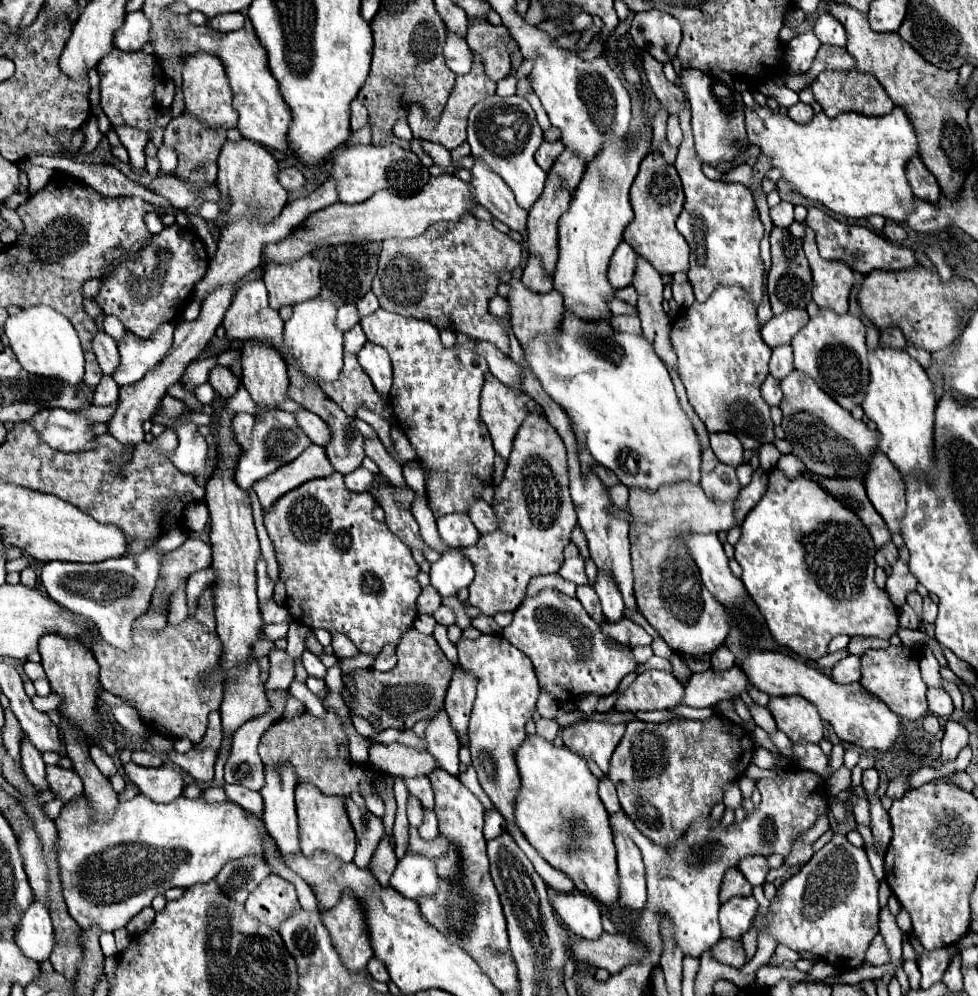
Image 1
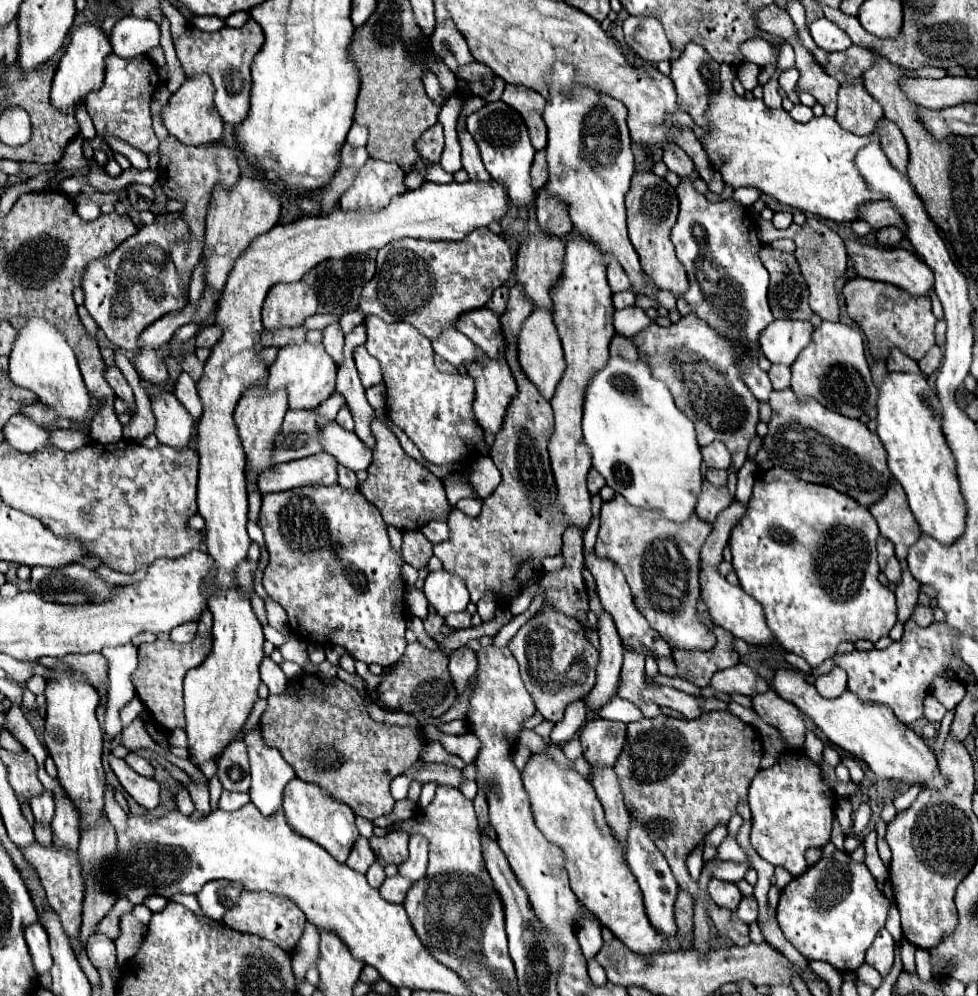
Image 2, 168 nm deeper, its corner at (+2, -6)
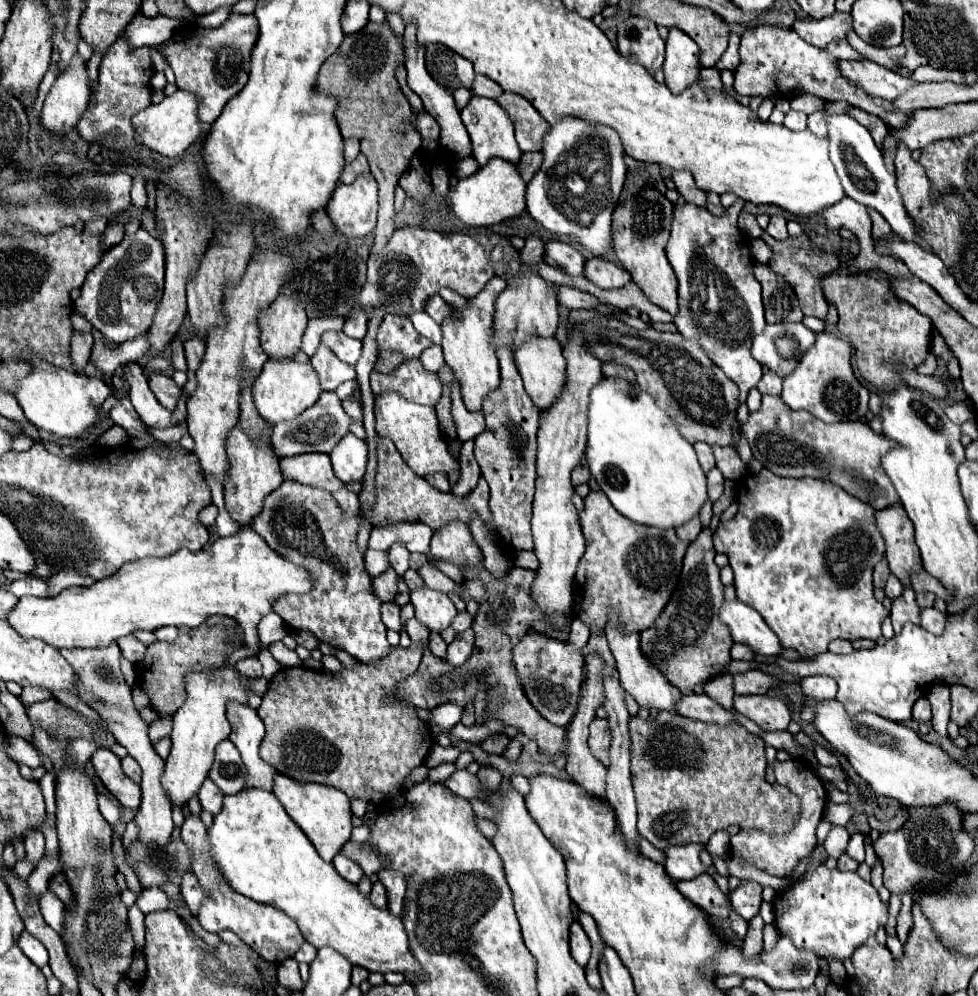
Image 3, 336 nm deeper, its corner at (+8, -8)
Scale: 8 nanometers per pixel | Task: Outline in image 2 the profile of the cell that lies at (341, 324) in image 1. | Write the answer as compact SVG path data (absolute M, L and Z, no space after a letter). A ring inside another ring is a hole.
M335 320L333 324L329 324L323 330L323 346L329 352L329 356L333 356L335 364L341 364L341 360L343 360L343 338L345 338L345 334L339 326L339 320Z

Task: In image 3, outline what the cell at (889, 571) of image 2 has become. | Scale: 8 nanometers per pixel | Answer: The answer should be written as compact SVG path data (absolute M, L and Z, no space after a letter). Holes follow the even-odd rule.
M891 574L889 580L887 580L887 584L885 584L885 596L887 596L889 600L895 600L895 598L901 596L901 594L903 594L903 586L901 586L901 582Z

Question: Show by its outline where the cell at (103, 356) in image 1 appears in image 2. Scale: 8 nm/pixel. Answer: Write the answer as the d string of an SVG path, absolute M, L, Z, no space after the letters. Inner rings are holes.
M115 364L105 366L103 376L105 376L105 380L109 382L109 386L113 388L113 392L115 392L117 398L125 400L127 404L135 404L135 402L133 402L133 390L131 390L131 386L129 386L127 380L125 380L125 376L121 374L121 370L119 370Z

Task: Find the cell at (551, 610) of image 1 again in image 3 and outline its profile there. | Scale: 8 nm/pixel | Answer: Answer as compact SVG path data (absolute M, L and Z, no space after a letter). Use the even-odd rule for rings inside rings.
M531 630L513 648L513 664L517 668L523 690L529 702L533 704L533 708L551 724L567 726L577 712L579 688L583 682L585 658L581 656L581 652L573 650L561 640L555 640Z

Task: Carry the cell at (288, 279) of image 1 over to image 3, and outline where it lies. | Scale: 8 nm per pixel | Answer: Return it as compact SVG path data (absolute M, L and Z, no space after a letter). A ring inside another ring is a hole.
M277 296L259 318L261 348L269 360L291 360L301 348L307 314L289 296Z

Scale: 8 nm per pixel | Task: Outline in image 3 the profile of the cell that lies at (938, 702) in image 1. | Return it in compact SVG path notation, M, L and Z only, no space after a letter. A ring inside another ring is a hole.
M919 698L913 704L913 718L917 722L929 722L931 720L931 704L929 704L927 698Z

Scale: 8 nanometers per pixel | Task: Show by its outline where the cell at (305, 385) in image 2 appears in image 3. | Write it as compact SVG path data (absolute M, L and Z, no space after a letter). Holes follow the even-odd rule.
M267 360L263 364L261 374L253 382L253 398L255 406L265 422L271 426L287 420L295 420L303 410L313 406L319 400L319 394L323 390L319 388L319 378L315 376L315 370L311 364L299 364L297 360L289 362L271 362Z

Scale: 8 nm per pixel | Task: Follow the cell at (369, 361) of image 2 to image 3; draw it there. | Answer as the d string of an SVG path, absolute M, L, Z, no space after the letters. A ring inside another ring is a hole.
M325 332L321 336L321 344L331 348L335 356L347 364L355 364L361 356L361 342L345 336L343 332Z

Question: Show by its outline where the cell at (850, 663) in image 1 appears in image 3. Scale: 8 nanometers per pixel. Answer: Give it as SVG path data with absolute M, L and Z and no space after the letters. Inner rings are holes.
M807 676L801 678L801 690L807 698L815 698L819 702L833 700L837 694L837 682L827 676Z

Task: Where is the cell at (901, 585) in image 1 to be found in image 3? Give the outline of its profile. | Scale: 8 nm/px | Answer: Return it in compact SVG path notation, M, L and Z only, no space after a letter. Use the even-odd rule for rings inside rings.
M905 588L903 596L893 600L893 608L891 608L891 620L893 620L895 634L899 634L903 624L907 624L907 622L919 624L919 612L921 612L921 608L915 602L915 592L911 588Z

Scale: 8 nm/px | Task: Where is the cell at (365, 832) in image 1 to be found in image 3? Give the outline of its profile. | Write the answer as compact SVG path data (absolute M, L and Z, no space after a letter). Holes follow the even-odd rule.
M337 854L333 858L333 866L339 872L339 876L343 876L345 880L349 880L351 884L357 884L363 878L363 870L353 860L347 860L343 854Z

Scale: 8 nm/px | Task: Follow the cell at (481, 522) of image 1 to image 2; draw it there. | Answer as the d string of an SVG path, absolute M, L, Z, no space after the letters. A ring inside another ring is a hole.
M465 498L465 500L459 500L459 502L457 502L457 508L459 508L463 514L467 514L467 516L477 518L479 512L481 512L481 502L479 502L479 500L473 500L473 498Z

